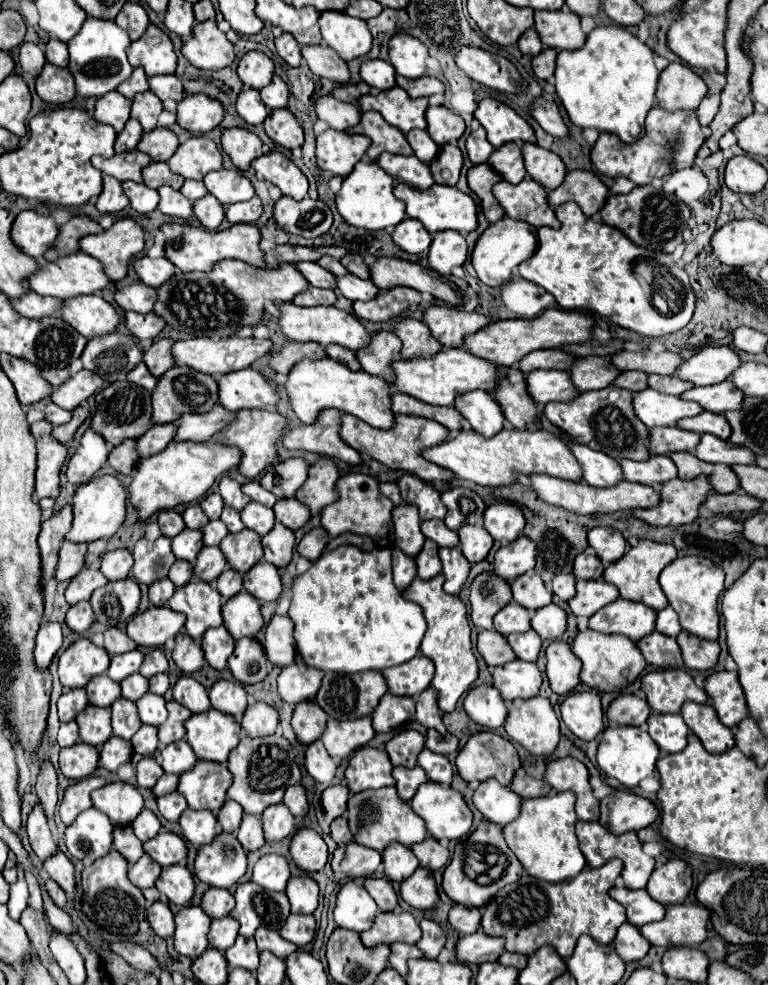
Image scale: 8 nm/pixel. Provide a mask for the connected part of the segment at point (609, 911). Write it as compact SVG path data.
M612 858L602 868L584 868L572 880L564 880L558 884L550 884L550 882L538 880L538 878L532 878L530 874L522 874L522 878L518 882L504 886L494 896L494 900L490 900L490 904L482 908L482 928L488 936L504 936L508 952L518 952L518 954L526 954L526 956L532 956L544 944L552 944L556 948L556 952L566 960L572 956L572 952L576 948L576 940L582 934L590 934L600 944L610 944L616 936L618 926L622 922L626 922L624 906L608 896L608 890L614 886L620 872L622 872L622 862L618 858Z

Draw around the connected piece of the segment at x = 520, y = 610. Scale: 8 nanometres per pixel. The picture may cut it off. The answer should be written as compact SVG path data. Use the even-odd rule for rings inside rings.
M510 602L494 616L494 630L502 636L512 632L526 632L530 630L530 612L524 606Z

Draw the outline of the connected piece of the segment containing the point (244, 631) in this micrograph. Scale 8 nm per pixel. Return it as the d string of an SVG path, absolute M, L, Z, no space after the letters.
M244 590L238 592L236 596L232 596L232 600L228 600L224 604L222 618L224 618L226 630L232 634L234 640L240 640L244 636L254 638L264 624L258 600L252 598Z

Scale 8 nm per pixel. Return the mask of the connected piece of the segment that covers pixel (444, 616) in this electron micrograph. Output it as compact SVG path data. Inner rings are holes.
M444 574L434 576L432 580L412 580L412 584L402 592L406 600L412 600L422 606L426 622L428 622L428 632L424 634L420 652L428 656L434 666L436 674L432 680L432 686L438 690L438 706L442 712L452 712L456 708L456 702L460 696L474 684L478 678L478 664L476 656L472 654L472 644L470 644L470 625L466 616L466 606L458 596L446 594L442 590L444 584Z

